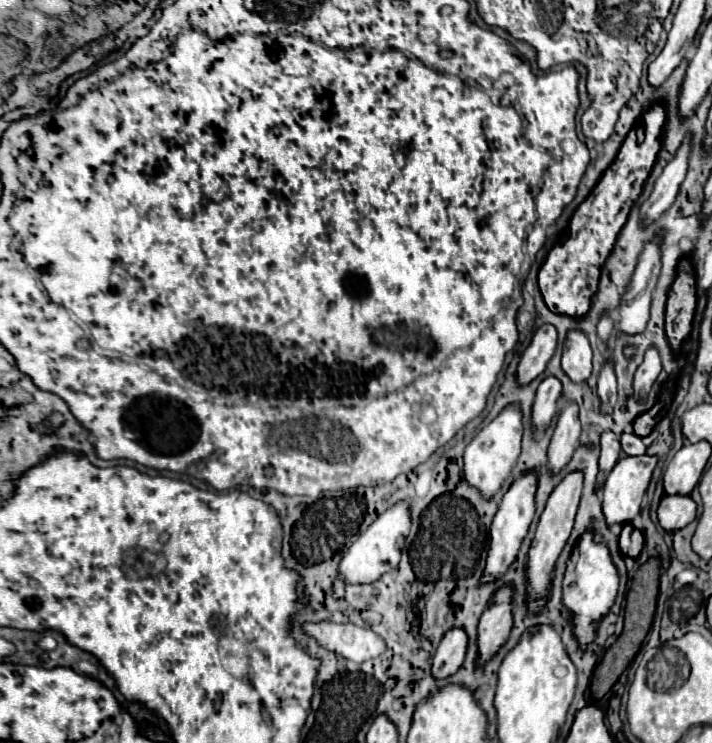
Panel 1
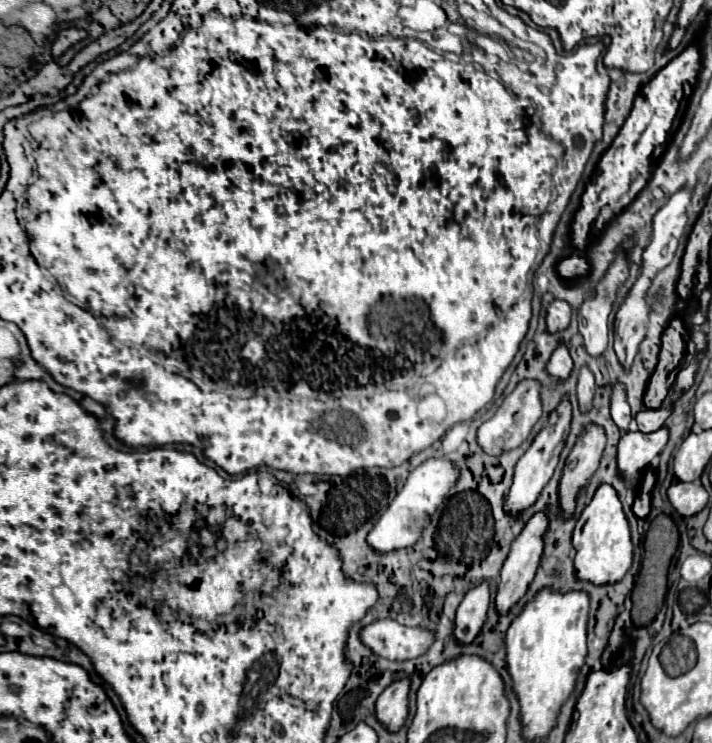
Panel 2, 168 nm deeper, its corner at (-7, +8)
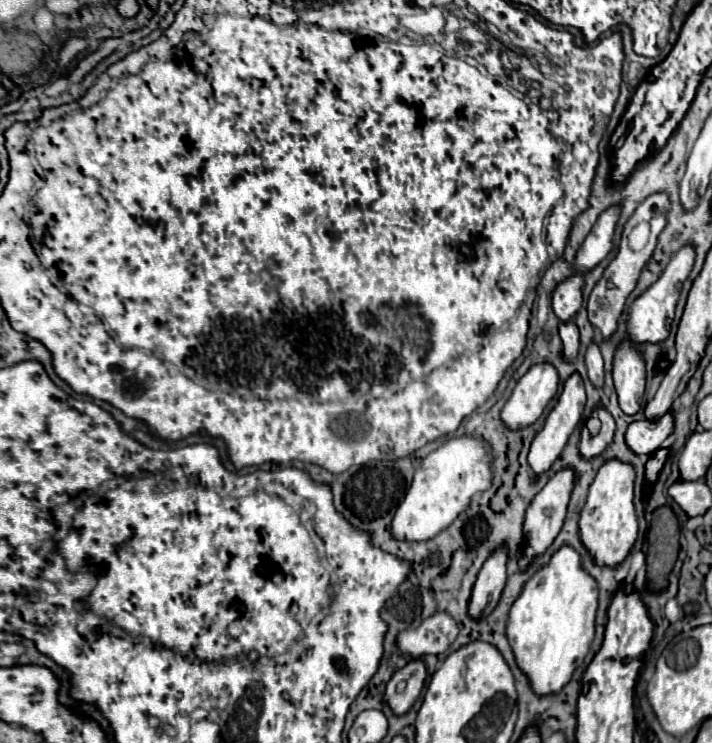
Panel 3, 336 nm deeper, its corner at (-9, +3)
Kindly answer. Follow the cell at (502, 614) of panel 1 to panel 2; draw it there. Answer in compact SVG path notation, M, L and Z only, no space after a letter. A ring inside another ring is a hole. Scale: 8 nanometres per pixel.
M542 510L542 512L536 512L526 522L522 532L512 542L510 554L508 554L504 566L502 566L502 572L500 572L500 584L498 584L498 592L496 592L496 608L498 608L500 614L506 614L526 594L528 584L532 582L532 578L536 574L536 568L540 564L540 556L544 552L544 534L546 534L546 530L548 530L548 516L546 516L546 510Z

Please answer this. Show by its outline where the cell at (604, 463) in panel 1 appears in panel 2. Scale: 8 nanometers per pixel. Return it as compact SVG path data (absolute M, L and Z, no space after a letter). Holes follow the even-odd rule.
M614 384L612 386L612 420L616 422L616 426L626 432L628 430L628 424L632 420L632 414L630 414L630 404L626 400L626 386L624 384Z

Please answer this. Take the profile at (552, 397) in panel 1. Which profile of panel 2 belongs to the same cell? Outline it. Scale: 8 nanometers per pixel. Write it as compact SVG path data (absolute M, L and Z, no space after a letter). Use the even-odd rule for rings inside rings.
M564 342L550 356L546 370L548 370L548 374L552 374L556 378L566 378L572 372L572 356L570 356L568 346Z

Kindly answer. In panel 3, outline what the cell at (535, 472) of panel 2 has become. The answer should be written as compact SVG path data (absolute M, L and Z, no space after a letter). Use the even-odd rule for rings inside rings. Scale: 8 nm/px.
M574 373L566 383L564 383L564 391L556 403L556 407L550 411L550 415L546 417L546 423L542 427L542 431L534 437L532 445L530 445L530 453L528 453L528 463L534 471L534 479L538 479L540 475L544 475L552 465L554 461L560 457L568 437L572 435L572 431L576 429L580 417L582 417L582 409L584 409L584 403L586 403L586 393L584 393L584 383L580 379L578 373Z

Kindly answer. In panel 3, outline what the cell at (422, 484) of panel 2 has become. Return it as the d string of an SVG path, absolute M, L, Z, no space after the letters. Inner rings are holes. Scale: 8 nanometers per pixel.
M456 437L444 441L416 469L412 487L392 519L392 537L398 541L428 541L446 529L462 513L476 493L490 487L492 471L488 449L480 439ZM484 459L484 461L482 461Z

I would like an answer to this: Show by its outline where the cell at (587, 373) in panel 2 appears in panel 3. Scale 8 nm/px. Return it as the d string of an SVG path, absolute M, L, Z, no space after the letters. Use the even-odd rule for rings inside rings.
M596 343L590 345L586 351L586 369L588 369L590 383L596 389L600 389L604 385L604 361L602 361L602 355L600 355L600 349Z

